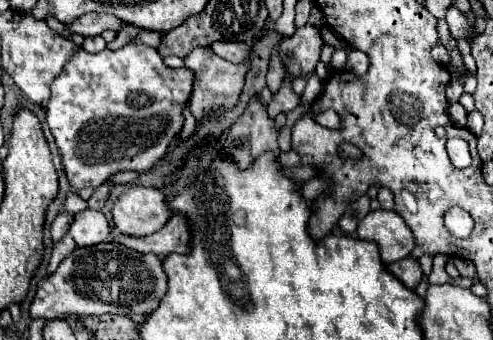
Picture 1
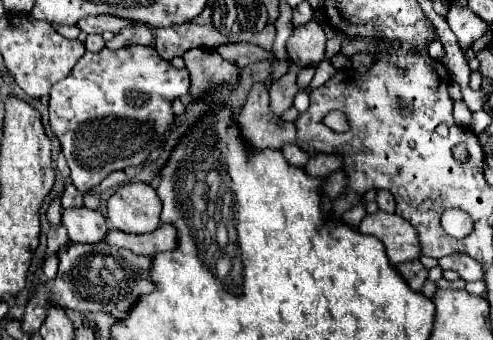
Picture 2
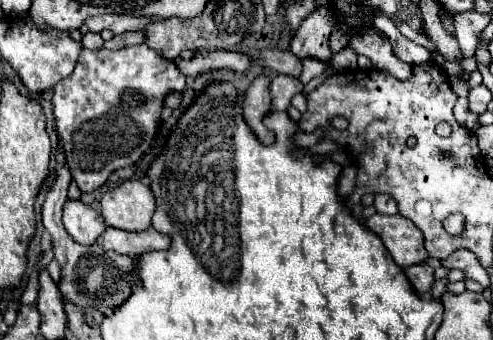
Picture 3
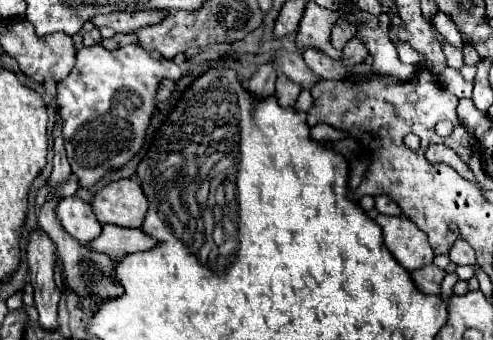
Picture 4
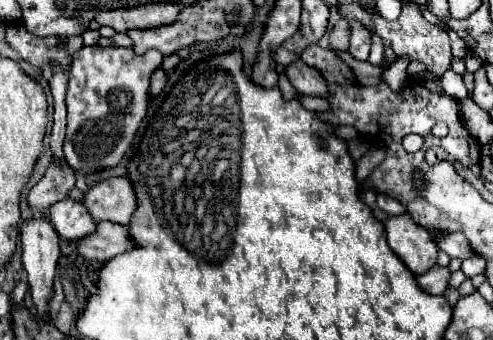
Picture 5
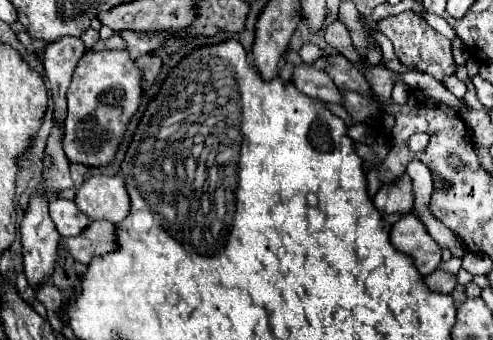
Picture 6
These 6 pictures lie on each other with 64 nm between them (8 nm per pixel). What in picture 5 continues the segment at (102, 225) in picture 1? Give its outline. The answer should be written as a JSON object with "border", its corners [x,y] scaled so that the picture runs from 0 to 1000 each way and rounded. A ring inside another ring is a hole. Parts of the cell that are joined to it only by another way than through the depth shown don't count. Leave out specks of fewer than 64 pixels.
{"border":[[[130,582],[101,606],[101,647],[114,682],[134,706],[166,706],[195,682],[195,653],[166,594]]]}

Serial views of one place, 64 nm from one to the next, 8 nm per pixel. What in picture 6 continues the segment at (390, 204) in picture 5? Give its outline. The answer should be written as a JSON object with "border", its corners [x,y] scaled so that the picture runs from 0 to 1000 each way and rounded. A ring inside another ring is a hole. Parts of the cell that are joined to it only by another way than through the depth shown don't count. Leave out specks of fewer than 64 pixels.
{"border":[[[828,524],[807,529],[791,553],[771,553],[767,571],[759,576],[759,606],[783,629],[832,624],[836,600],[840,600],[840,571],[836,571],[836,535]]]}

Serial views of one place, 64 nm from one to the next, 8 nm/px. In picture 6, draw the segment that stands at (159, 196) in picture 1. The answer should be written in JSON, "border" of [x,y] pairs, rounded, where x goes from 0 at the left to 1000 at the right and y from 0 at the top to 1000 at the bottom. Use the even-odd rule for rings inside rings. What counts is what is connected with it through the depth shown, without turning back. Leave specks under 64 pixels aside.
{"border":[[[187,518],[158,559],[154,600],[183,647],[243,659],[264,629],[264,576],[247,518]]]}

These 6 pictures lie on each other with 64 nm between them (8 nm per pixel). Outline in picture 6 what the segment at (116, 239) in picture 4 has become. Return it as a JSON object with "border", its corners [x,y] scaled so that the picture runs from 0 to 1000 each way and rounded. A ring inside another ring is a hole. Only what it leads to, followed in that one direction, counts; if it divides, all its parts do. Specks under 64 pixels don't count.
{"border":[[[219,647],[187,653],[162,694],[130,700],[138,741],[150,765],[178,776],[187,759],[231,741],[235,724],[235,659]]]}

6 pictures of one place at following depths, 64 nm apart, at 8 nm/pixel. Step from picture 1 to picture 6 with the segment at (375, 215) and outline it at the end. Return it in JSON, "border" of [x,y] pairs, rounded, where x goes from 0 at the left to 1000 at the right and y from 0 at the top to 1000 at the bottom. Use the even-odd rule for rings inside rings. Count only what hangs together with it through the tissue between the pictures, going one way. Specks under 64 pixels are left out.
{"border":[[[836,624],[815,629],[815,641],[795,659],[791,712],[803,735],[836,759],[836,771],[844,776],[844,794],[856,812],[868,812],[872,800],[880,800],[897,771],[892,724],[876,706],[876,694],[864,682],[852,641]]]}

